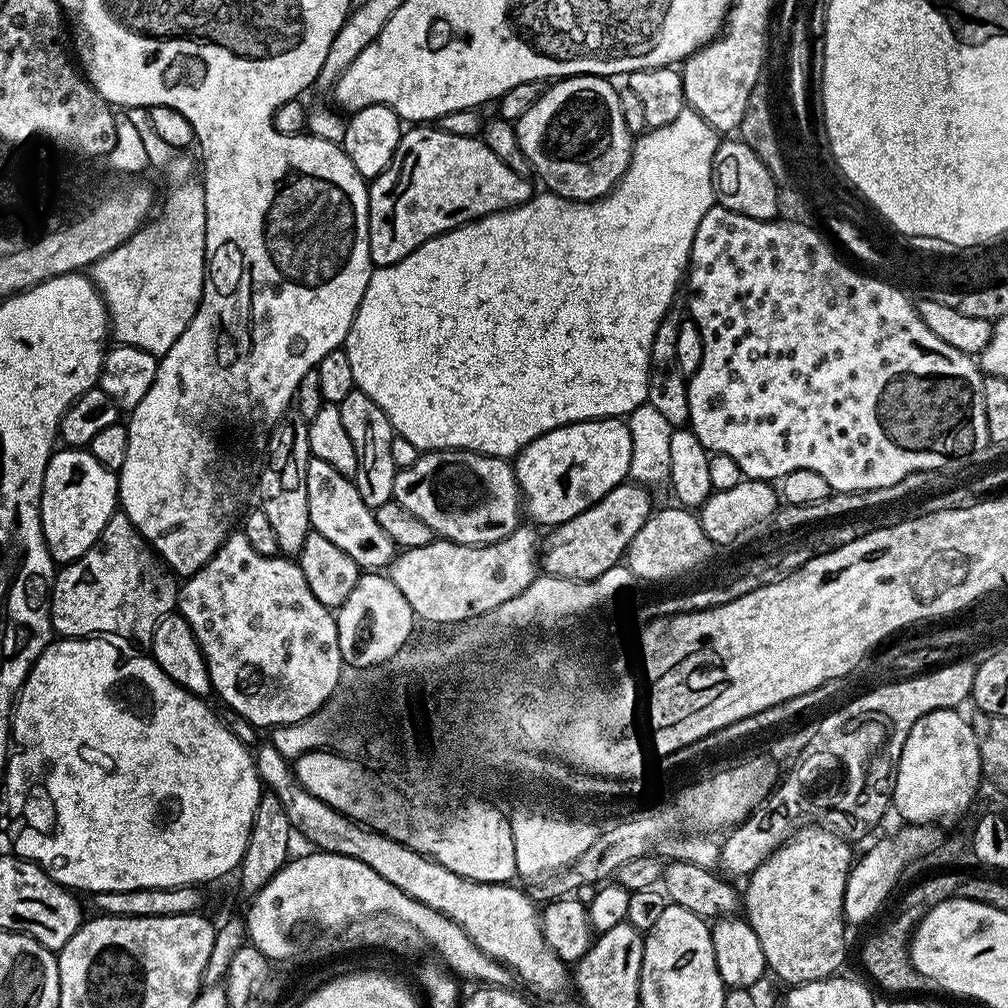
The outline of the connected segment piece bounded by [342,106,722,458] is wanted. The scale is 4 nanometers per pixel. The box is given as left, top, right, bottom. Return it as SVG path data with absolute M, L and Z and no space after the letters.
M684 107L682 114L674 118L674 122L666 122L666 126L648 128L643 134L635 137L632 146L632 161L626 170L623 178L617 182L616 187L603 196L600 200L585 200L577 202L567 200L565 196L557 196L556 193L545 191L544 196L533 195L531 200L525 204L520 204L516 208L506 208L502 212L492 212L489 216L483 216L481 220L472 220L460 228L455 228L449 232L444 232L440 236L430 238L418 246L406 258L402 258L393 264L382 264L372 269L372 277L366 286L366 294L362 294L362 302L354 314L354 322L348 331L342 345L344 353L350 358L350 367L354 369L354 382L359 391L367 394L370 399L381 408L388 416L388 421L392 424L392 431L397 436L406 438L406 442L414 442L414 446L421 450L463 450L466 452L480 452L484 456L499 456L501 458L514 458L519 454L534 438L546 434L555 428L561 428L567 424L573 424L579 420L606 420L609 418L626 418L635 408L645 404L648 398L648 367L650 366L650 342L654 342L654 330L662 322L662 318L668 313L668 309L673 307L676 296L676 287L681 287L686 276L688 266L688 255L694 242L694 234L698 230L698 222L702 222L702 214L710 210L714 203L714 193L712 191L712 163L716 147L722 143L721 137L716 129L710 127L706 118L702 118L694 109Z

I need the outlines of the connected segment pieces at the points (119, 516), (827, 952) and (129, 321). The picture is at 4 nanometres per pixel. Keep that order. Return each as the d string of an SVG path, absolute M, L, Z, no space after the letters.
M117 510L96 544L55 573L50 601L52 631L64 638L115 638L148 646L155 628L177 604L178 580L172 569L145 542L127 514Z
M800 826L781 848L774 850L774 854L747 877L748 885L742 888L742 896L746 908L748 904L748 925L754 934L758 934L758 943L762 945L762 954L768 963L767 971L785 980L785 985L827 980L843 969L840 967L848 956L848 944L844 941L844 895L848 873L854 863L852 848L849 841L827 826Z
M199 179L184 180L168 192L164 209L145 222L140 229L122 246L110 250L90 269L90 279L108 308L110 332L116 344L129 344L146 350L157 358L164 356L182 330L190 326L190 318L200 305L204 293L204 273L206 271L206 194Z

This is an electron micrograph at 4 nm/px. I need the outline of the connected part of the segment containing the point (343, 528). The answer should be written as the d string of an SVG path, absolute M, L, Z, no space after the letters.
M315 458L309 461L306 470L306 495L309 498L311 531L322 534L322 538L330 538L330 542L334 542L334 546L338 546L344 553L349 554L350 558L353 558L356 564L363 569L380 570L392 563L393 556L398 552L396 544L382 530L382 526L378 526L375 511L368 508L366 502L362 502L362 494L356 489L355 483L338 470L334 470L334 466L330 466L330 462L322 462Z

